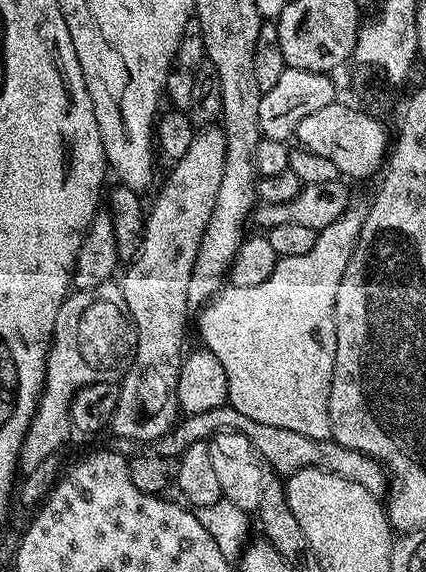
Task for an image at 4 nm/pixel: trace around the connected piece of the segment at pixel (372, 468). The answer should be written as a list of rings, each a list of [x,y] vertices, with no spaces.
[[[227,404],[218,408],[210,408],[206,412],[181,417],[172,429],[166,431],[158,441],[151,443],[150,450],[151,453],[163,458],[176,460],[186,452],[186,448],[190,448],[190,444],[207,442],[214,435],[225,432],[245,434],[250,440],[250,444],[254,444],[254,448],[258,448],[265,463],[275,473],[277,470],[277,475],[287,476],[306,468],[318,468],[330,472],[334,476],[354,480],[354,484],[362,484],[362,488],[366,488],[377,496],[383,495],[389,489],[389,475],[383,465],[377,459],[371,458],[369,454],[354,452],[354,448],[342,448],[342,444],[333,442],[331,438],[311,438],[302,436],[302,432],[290,432],[290,428],[278,428],[274,424],[250,420],[250,416],[242,416],[242,412],[238,412]]]

